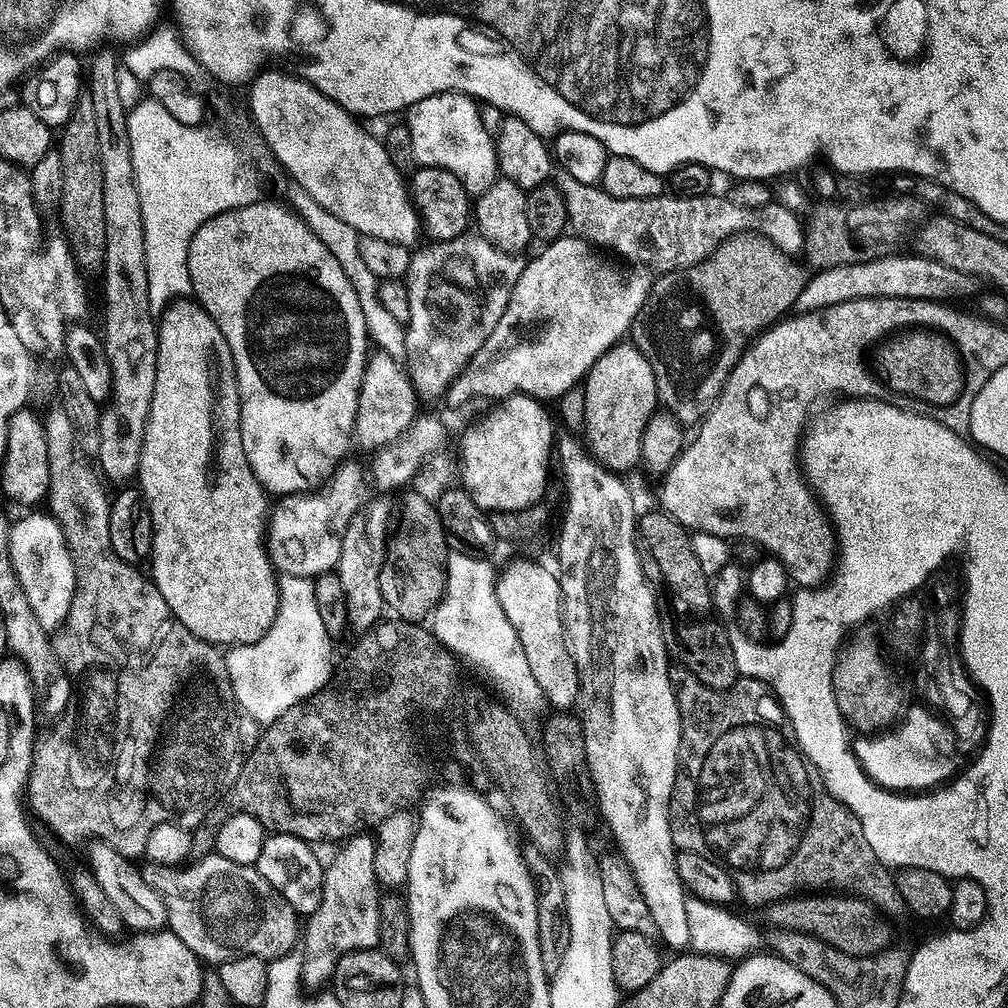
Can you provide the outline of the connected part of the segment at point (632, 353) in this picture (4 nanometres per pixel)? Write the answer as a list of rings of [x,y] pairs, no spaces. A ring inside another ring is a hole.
[[[617,342],[594,362],[582,381],[586,416],[583,435],[593,456],[605,468],[632,468],[640,460],[642,430],[657,411],[656,375],[646,358],[631,342]],[[588,435],[588,440],[587,436]]]

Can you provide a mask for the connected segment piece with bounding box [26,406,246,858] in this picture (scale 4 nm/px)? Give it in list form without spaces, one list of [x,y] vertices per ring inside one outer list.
[[[55,406],[48,413],[43,413],[44,429],[46,430],[46,450],[50,454],[50,482],[52,486],[48,491],[46,508],[49,513],[61,524],[65,532],[65,540],[69,546],[74,566],[76,567],[76,593],[70,602],[69,614],[63,624],[60,625],[54,636],[56,657],[60,660],[64,671],[68,673],[72,681],[74,699],[70,707],[59,719],[56,729],[48,737],[41,739],[35,745],[32,754],[32,770],[28,775],[26,789],[26,804],[31,815],[36,816],[61,840],[64,844],[80,844],[83,840],[103,842],[109,844],[118,854],[129,858],[144,856],[146,850],[146,838],[150,838],[150,830],[159,824],[177,824],[186,829],[194,829],[199,824],[209,819],[212,807],[228,791],[228,787],[238,778],[238,770],[242,766],[246,755],[246,744],[240,741],[241,713],[238,711],[234,686],[230,682],[230,674],[226,670],[224,652],[215,644],[208,644],[202,638],[198,638],[166,606],[166,598],[158,594],[156,585],[147,575],[144,576],[139,567],[128,564],[114,552],[110,540],[110,496],[104,493],[105,481],[101,473],[94,467],[89,457],[83,456],[74,442],[74,422],[70,422],[70,414],[66,414],[63,406]]]

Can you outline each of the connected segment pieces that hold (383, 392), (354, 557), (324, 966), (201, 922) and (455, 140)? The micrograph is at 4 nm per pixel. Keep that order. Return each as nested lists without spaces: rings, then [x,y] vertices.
[[[379,350],[373,351],[368,357],[368,363],[364,365],[364,377],[360,383],[355,439],[360,439],[364,444],[376,444],[375,446],[384,446],[395,441],[417,416],[416,403],[416,387],[412,384],[407,367],[401,361],[390,358],[390,354]]]
[[[371,502],[358,510],[346,529],[342,538],[341,557],[334,569],[341,582],[340,596],[344,600],[344,608],[348,611],[348,624],[353,633],[363,634],[377,623],[380,611],[385,611],[386,605],[380,589],[380,567],[384,561],[386,539],[390,528],[388,512],[379,502]]]
[[[353,834],[339,845],[336,857],[324,869],[322,902],[303,927],[302,980],[305,985],[331,981],[336,963],[347,952],[380,944],[382,888],[374,874],[376,841],[370,835]]]
[[[219,854],[199,857],[192,863],[174,868],[149,863],[143,873],[148,885],[164,899],[170,931],[182,938],[182,942],[186,942],[189,950],[205,965],[219,966],[243,956],[257,956],[271,962],[287,955],[295,942],[297,945],[302,930],[297,912],[292,909],[290,902],[286,902],[286,898],[282,898],[282,894],[274,890],[274,886],[270,886],[270,882],[266,882],[266,878],[262,878],[262,874],[258,874],[255,866],[239,864]]]
[[[460,92],[430,94],[430,98],[422,98],[407,109],[406,123],[417,165],[450,170],[464,183],[469,194],[486,191],[498,178],[496,142],[486,134],[479,118],[479,103],[472,97]]]

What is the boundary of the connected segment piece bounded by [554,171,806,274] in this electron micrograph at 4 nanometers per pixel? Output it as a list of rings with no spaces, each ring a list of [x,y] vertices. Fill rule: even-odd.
[[[562,171],[555,173],[554,182],[566,198],[568,223],[574,229],[575,235],[601,250],[607,250],[609,253],[617,252],[617,254],[612,254],[625,261],[651,266],[660,274],[693,268],[696,264],[709,260],[725,240],[731,239],[732,236],[740,232],[764,236],[770,243],[776,245],[779,252],[784,253],[789,258],[796,258],[796,255],[801,255],[804,252],[805,225],[802,220],[800,224],[801,217],[797,213],[790,211],[779,202],[771,202],[760,209],[746,209],[734,205],[724,194],[720,194],[720,196],[716,196],[717,194],[707,196],[665,194],[654,198],[614,198],[610,194],[606,194],[603,188],[594,184],[578,182],[574,178],[570,178],[570,174]]]

